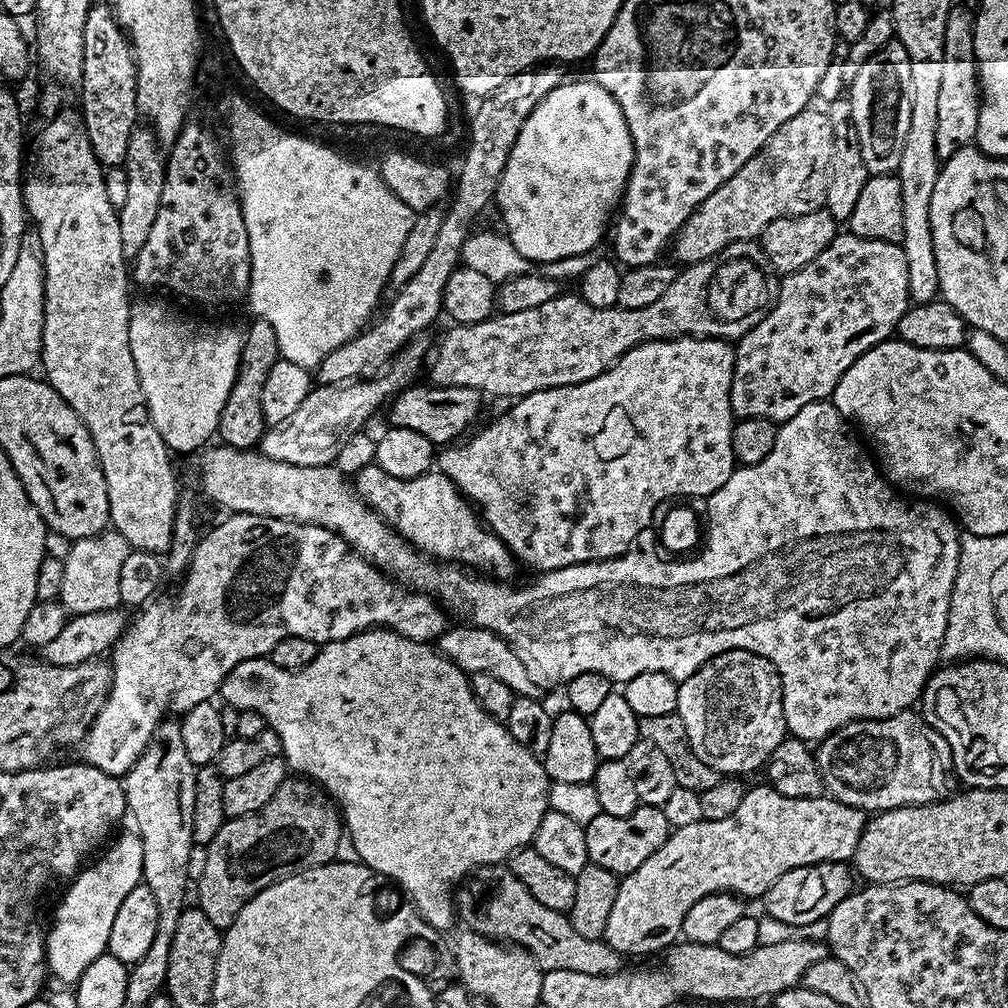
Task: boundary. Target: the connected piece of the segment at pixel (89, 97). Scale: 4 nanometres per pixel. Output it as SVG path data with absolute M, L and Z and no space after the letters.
M93 3L86 18L86 34L84 35L84 78L79 85L80 105L84 129L90 138L90 146L105 169L123 165L126 158L126 146L130 146L130 134L138 127L138 109L136 106L136 54L132 51L132 42L128 39L120 23L116 21L116 13L107 3Z

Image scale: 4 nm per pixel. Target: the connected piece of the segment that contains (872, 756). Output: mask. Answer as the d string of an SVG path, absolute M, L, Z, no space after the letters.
M912 710L881 720L855 720L844 724L814 748L824 792L833 800L863 808L868 814L929 804L937 799L938 792L936 756L927 735L923 719Z

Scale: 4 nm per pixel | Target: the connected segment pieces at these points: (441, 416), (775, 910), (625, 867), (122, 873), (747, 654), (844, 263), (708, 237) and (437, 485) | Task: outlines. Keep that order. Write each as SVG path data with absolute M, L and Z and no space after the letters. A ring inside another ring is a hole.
M431 382L413 383L391 397L392 409L388 412L388 424L394 428L418 430L433 446L448 446L466 428L470 427L480 412L482 393L473 388L458 386L438 386ZM456 436L456 437L455 437Z
M823 860L817 864L786 870L786 874L782 874L782 878L778 878L778 882L774 882L774 886L770 886L770 890L764 893L763 911L774 919L792 923L794 926L806 926L807 923L817 922L829 916L834 906L838 906L842 898L846 898L853 892L852 876L854 880L853 869L839 860Z
M637 806L630 814L615 816L600 812L593 821L584 825L588 863L610 870L618 878L629 876L650 854L657 852L668 841L670 829L666 814L660 806Z
M132 830L118 836L91 863L81 867L71 877L67 885L69 888L65 890L61 904L56 908L56 921L47 929L48 971L64 983L61 985L75 985L82 978L86 966L94 962L96 956L105 955L112 916L118 914L120 900L136 888L138 878L142 877L142 842Z
M735 648L723 652L708 660L690 678L679 681L676 713L686 726L686 738L690 738L690 746L706 766L714 766L721 774L745 774L755 768L763 769L767 765L770 754L778 747L788 732L782 698L784 687L780 681L778 670L762 654L754 654L750 650Z
M851 234L836 235L830 242L830 246L826 246L826 250L822 250L822 254L818 254L818 258L814 258L814 262L806 262L806 266L787 273L779 281L776 302L766 314L766 318L762 318L762 322L758 322L758 326L754 326L747 334L735 341L734 378L730 382L730 406L733 417L741 420L766 418L779 426L785 420L794 418L794 414L798 414L798 410L802 410L802 406L827 401L831 397L832 391L838 386L842 374L846 374L846 370L850 370L850 366L854 366L854 362L858 362L858 358L862 358L862 354L866 354L875 344L881 344L883 340L889 339L895 333L902 314L906 314L910 307L909 294L910 277L906 267L906 254L900 244L867 240Z
M809 106L804 111L794 114L790 122L782 122L782 126L774 130L772 137L762 146L762 150L758 150L758 154L754 154L754 158L750 158L750 162L746 162L746 166L742 166L742 170L738 170L734 178L722 182L722 186L718 186L718 190L714 190L714 194L710 194L706 202L702 202L692 211L690 218L686 218L686 222L676 233L670 245L671 251L676 251L681 265L697 264L716 256L734 242L756 240L763 234L764 228L778 218L821 211L828 189L828 171L833 150L834 130L827 111L819 112L816 106Z
M369 462L354 479L354 487L356 493L417 552L441 562L483 570L496 578L512 578L508 576L518 569L512 551L482 523L464 493L443 472L429 470L421 476L403 480L388 474L379 464Z

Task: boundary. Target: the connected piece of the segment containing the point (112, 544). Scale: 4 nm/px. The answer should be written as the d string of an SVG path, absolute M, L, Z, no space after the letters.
M105 530L90 538L73 540L62 570L62 590L58 597L65 613L98 614L98 610L110 610L121 607L118 594L118 577L122 570L122 562L126 562L129 552L126 538L114 530Z

